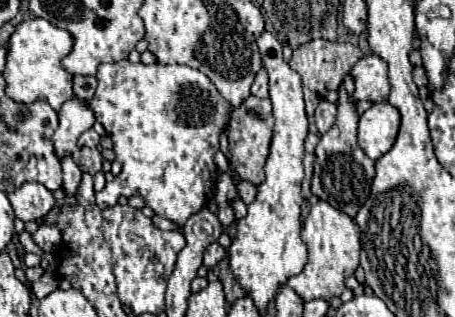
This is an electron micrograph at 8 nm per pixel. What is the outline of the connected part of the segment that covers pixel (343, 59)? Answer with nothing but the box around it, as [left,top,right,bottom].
[289,39,365,115]

